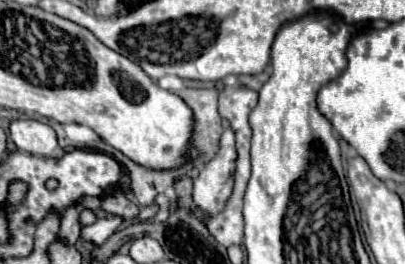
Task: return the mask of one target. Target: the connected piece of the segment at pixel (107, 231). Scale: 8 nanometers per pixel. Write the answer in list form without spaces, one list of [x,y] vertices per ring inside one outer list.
[[[115,216],[111,220],[97,220],[89,226],[81,226],[81,238],[95,244],[95,246],[99,246],[119,228],[119,224],[121,224],[119,216]]]

